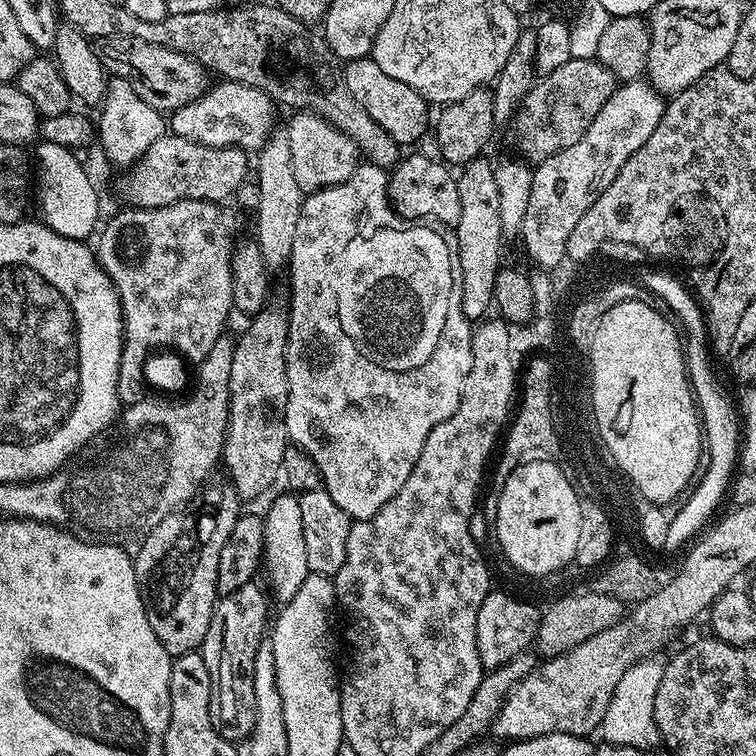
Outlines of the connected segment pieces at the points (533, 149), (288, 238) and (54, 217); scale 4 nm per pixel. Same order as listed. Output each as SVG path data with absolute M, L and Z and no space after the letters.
M571 58L560 68L537 79L514 116L516 132L520 135L519 155L525 161L539 162L574 146L574 142L578 142L586 134L617 87L618 80L611 69L596 58Z
M278 134L273 135L259 149L260 161L254 164L254 179L260 185L260 206L255 213L254 218L258 220L258 230L256 232L256 244L260 247L260 256L272 268L280 268L289 263L292 258L292 247L294 246L294 238L298 230L298 218L300 211L304 205L304 197L306 193L298 186L298 182L294 178L294 170L292 169L292 144L284 141Z
M47 142L41 145L36 156L40 159L40 212L44 215L41 216L43 223L66 238L87 241L100 216L96 188L73 149Z

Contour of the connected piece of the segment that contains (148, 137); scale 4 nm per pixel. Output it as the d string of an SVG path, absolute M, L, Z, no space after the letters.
M131 79L108 80L108 90L104 93L102 109L104 113L98 120L98 144L104 147L104 156L112 164L127 169L135 165L140 155L151 146L159 136L165 135L166 120L160 109L155 108L140 95Z

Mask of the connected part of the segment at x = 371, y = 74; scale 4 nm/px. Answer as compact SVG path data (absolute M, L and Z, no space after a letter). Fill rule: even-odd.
M371 58L362 60L350 60L343 65L342 75L350 94L354 94L357 102L402 146L408 146L415 140L424 136L428 128L428 104L421 93L411 88L406 82L398 82L398 78L392 78L378 66L378 62ZM425 100L425 101L424 101Z

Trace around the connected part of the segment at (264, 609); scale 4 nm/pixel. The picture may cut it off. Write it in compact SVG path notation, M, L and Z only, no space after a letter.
M253 582L241 586L234 590L234 594L219 597L216 606L218 632L220 628L220 661L214 667L214 700L218 705L214 712L214 723L220 732L220 739L229 742L251 737L252 728L256 725L254 658L261 644L265 643L270 628L269 597L266 592L264 597L258 585Z

